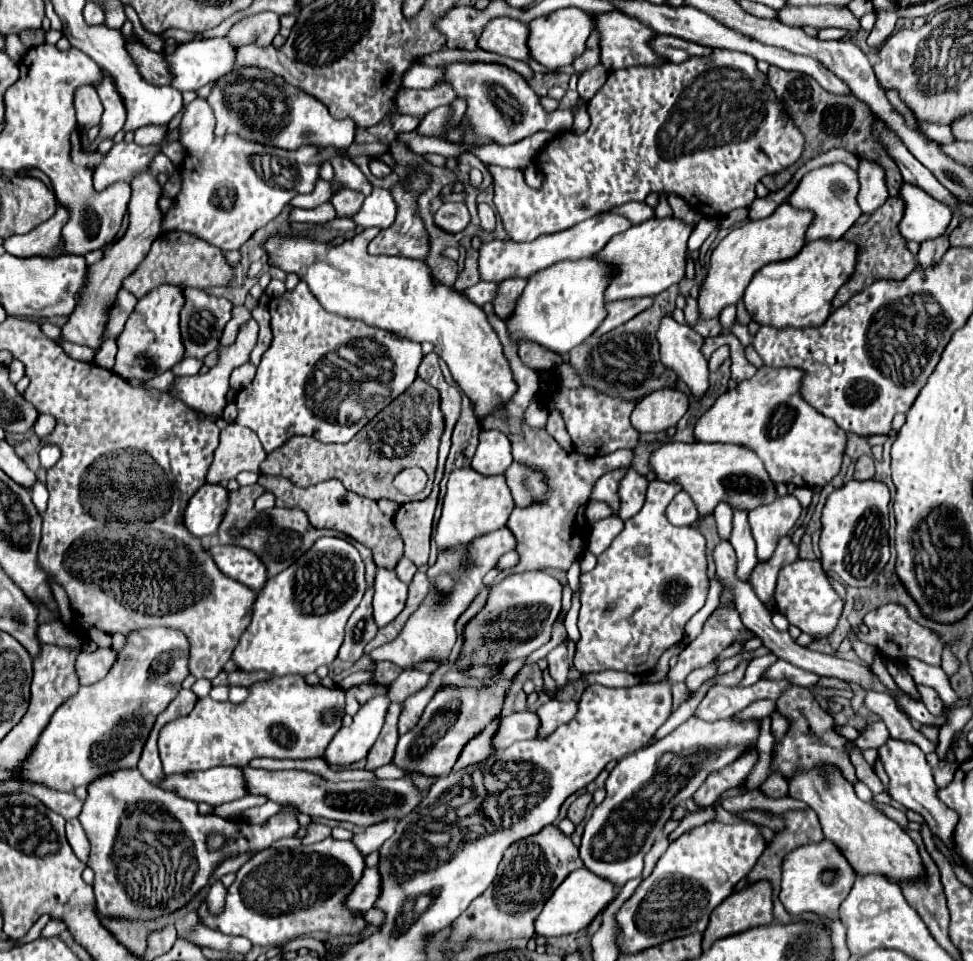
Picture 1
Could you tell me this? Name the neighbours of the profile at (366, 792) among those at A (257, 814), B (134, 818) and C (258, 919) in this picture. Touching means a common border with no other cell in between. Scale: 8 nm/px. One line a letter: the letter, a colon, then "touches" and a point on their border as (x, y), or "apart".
A: touches (276, 802)
B: touches (291, 806)
C: apart

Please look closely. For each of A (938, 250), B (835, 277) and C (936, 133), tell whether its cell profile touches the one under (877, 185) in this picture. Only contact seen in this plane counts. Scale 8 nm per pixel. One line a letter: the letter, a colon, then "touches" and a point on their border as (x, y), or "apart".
A: apart
B: apart
C: apart

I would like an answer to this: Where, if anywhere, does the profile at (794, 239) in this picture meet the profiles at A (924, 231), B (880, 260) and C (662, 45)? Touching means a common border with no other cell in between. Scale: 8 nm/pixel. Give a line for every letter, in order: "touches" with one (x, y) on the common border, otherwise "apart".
A: apart
B: apart
C: apart

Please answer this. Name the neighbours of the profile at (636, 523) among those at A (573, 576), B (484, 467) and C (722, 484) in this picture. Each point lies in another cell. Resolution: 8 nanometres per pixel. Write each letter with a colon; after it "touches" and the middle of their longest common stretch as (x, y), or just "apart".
A: touches (579, 582)
B: apart
C: touches (671, 482)

